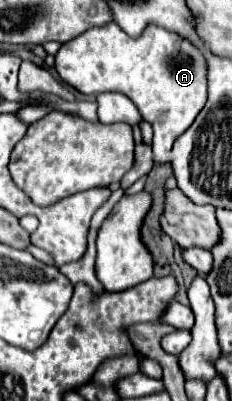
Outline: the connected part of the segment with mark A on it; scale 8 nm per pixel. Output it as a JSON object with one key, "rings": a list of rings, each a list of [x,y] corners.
{"rings":[[[118,24],[94,26],[66,42],[56,54],[56,72],[82,94],[122,92],[154,128],[152,162],[170,164],[172,144],[184,134],[206,104],[206,62],[192,44],[160,26],[148,26],[140,38],[130,38]]]}

